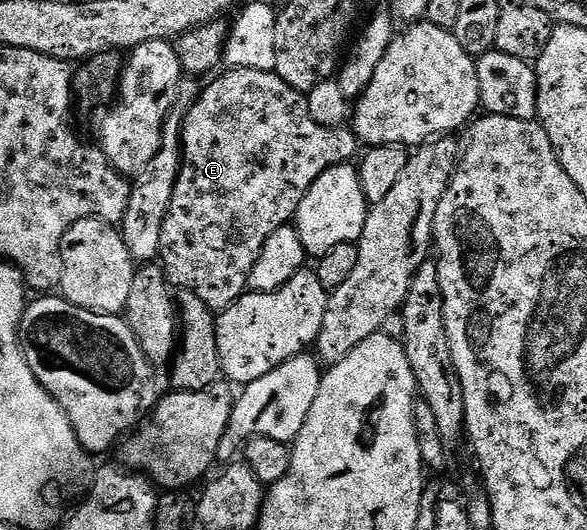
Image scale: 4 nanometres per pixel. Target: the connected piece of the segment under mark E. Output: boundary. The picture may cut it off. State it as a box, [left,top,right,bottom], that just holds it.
[159,68,362,309]

